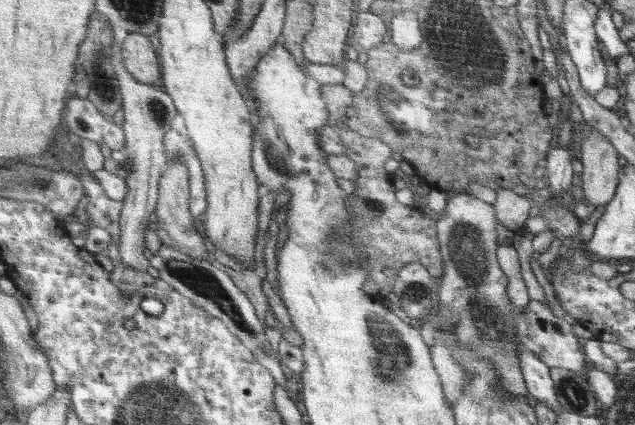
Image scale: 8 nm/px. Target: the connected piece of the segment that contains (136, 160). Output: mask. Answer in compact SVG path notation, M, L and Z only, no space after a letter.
M114 41L115 53L111 56L116 77L121 93L121 107L124 112L123 132L126 135L126 144L123 152L130 158L131 172L125 178L128 192L123 200L123 208L119 218L121 237L119 240L119 255L126 266L135 270L145 271L150 265L150 260L146 259L144 248L144 230L149 222L153 220L154 210L156 210L157 194L159 191L159 180L163 173L169 156L164 150L162 137L166 131L170 131L170 124L176 116L176 109L171 97L163 90L154 90L153 85L146 85L137 82L122 64L120 45Z

